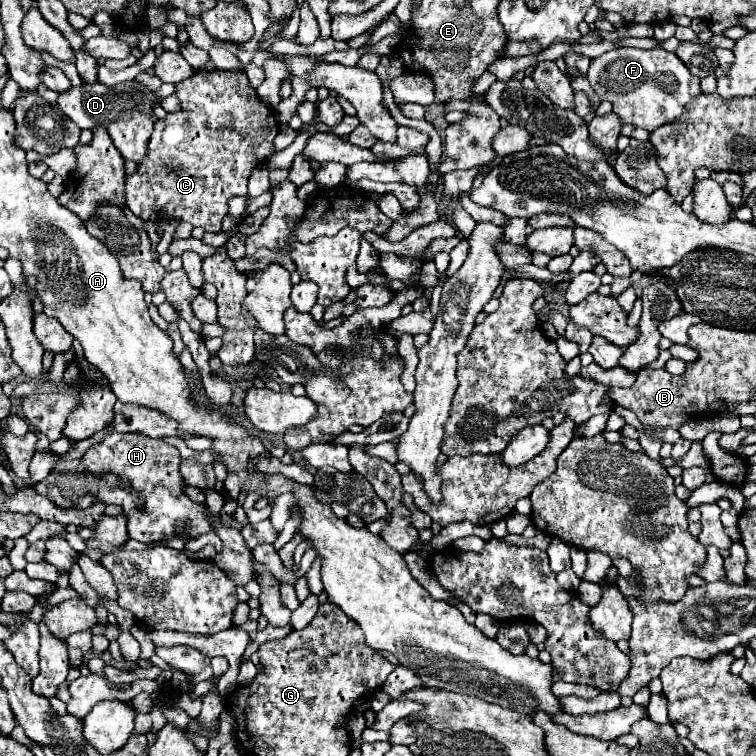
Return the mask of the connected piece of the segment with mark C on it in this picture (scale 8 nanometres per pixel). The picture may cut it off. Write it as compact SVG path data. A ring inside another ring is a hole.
M197 71L193 77L177 83L175 89L183 107L179 113L171 113L155 123L145 161L137 167L137 173L129 175L125 181L127 207L145 221L173 217L189 221L193 227L219 233L221 221L227 215L227 199L247 193L247 179L251 171L275 151L273 139L279 125L273 111L259 99L257 91L247 81L247 75L241 71Z

